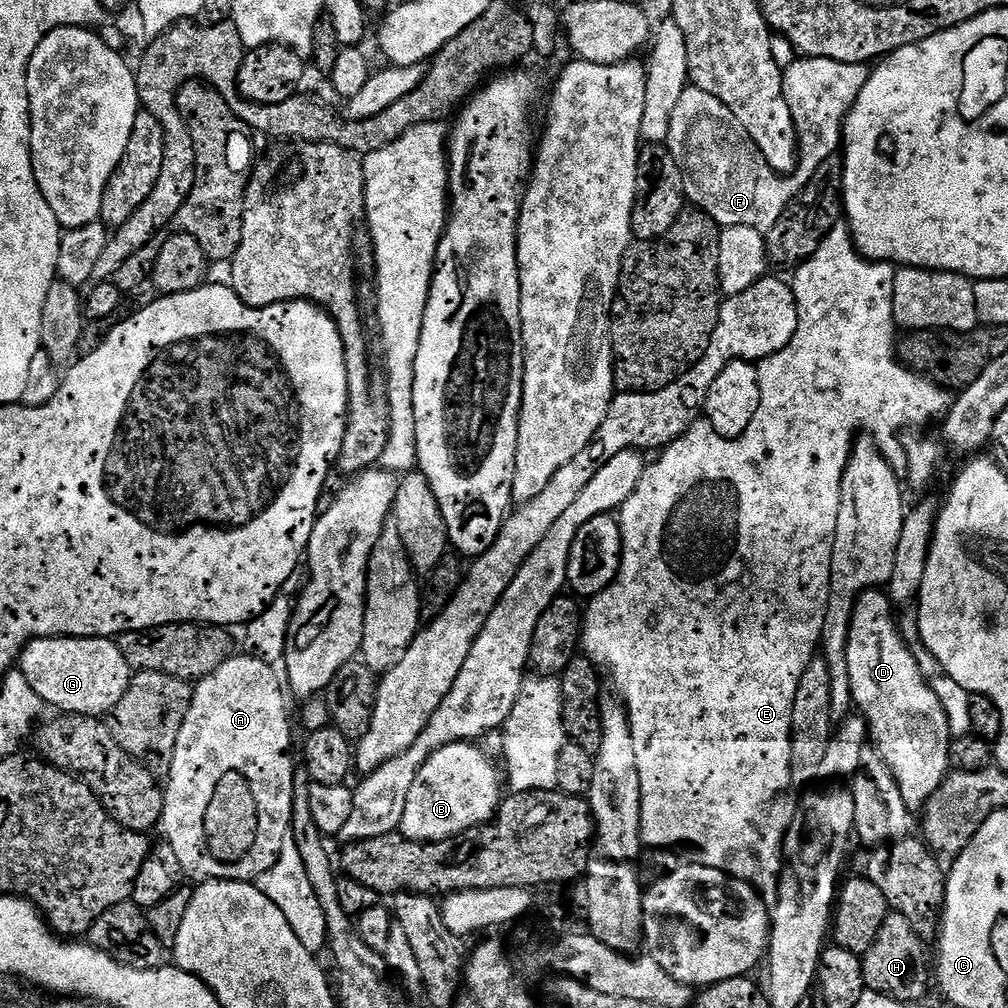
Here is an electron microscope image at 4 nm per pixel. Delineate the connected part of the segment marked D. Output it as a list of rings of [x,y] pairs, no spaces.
[[[873,590],[864,593],[856,602],[856,609],[852,612],[852,629],[848,635],[848,669],[850,670],[850,690],[852,691],[853,705],[858,709],[859,715],[863,716],[868,722],[868,735],[871,743],[874,745],[880,756],[886,762],[886,766],[890,766],[890,770],[894,774],[894,778],[898,782],[898,790],[902,790],[902,798],[906,798],[906,802],[910,806],[917,806],[916,804],[923,805],[929,796],[935,794],[938,786],[942,786],[942,782],[948,776],[952,768],[952,732],[951,724],[948,723],[947,712],[943,708],[942,702],[939,700],[938,695],[929,684],[929,679],[924,677],[922,670],[919,669],[920,660],[918,656],[908,649],[908,644],[899,636],[900,628],[896,625],[896,620],[892,617],[894,605],[888,598],[887,591]]]

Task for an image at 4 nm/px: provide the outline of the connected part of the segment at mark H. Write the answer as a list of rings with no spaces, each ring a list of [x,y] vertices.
[[[889,911],[886,922],[882,922],[882,930],[878,930],[878,938],[874,946],[864,955],[864,986],[869,992],[881,992],[901,1000],[908,1005],[915,1005],[928,992],[930,984],[930,968],[924,965],[925,941],[912,928],[912,924],[900,912]]]

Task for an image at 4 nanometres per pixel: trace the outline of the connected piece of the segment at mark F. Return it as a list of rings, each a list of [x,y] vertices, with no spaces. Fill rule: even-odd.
[[[797,58],[783,69],[784,97],[792,111],[798,137],[798,159],[796,168],[791,174],[772,171],[766,158],[762,158],[762,150],[758,150],[750,134],[746,134],[742,122],[738,122],[734,114],[730,114],[730,106],[714,98],[714,94],[706,94],[706,90],[689,86],[678,101],[678,106],[674,106],[672,111],[667,143],[681,165],[697,164],[700,168],[709,168],[712,171],[712,180],[685,179],[685,197],[691,203],[693,200],[696,203],[693,205],[710,217],[714,223],[720,225],[721,229],[750,226],[757,228],[759,232],[767,233],[768,229],[774,226],[774,222],[782,218],[788,205],[807,186],[810,178],[814,178],[814,170],[818,170],[818,166],[822,166],[826,158],[837,155],[844,134],[844,120],[849,110],[856,105],[856,99],[862,86],[866,86],[869,71],[868,64],[843,64],[826,58]]]

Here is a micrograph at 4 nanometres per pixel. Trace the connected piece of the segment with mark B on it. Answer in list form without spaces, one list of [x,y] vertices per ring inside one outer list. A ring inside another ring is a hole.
[[[475,743],[447,744],[424,763],[410,786],[406,814],[399,831],[411,840],[449,840],[466,830],[486,824],[500,807],[502,791],[492,760]]]

